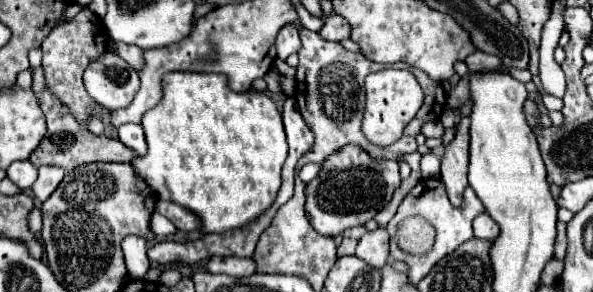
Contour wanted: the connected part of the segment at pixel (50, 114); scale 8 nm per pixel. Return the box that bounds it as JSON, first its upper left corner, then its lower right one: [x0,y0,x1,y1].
[29,68,137,170]

